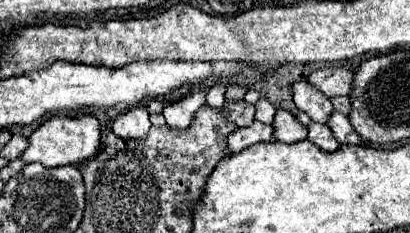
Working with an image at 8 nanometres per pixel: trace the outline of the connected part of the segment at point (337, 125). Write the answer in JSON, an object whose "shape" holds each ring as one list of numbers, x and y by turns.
{"shape":[[333,112,329,118,329,128,333,130,333,134,341,146,359,146,361,144,359,134,355,132,355,128,351,126,351,122,345,114]]}

